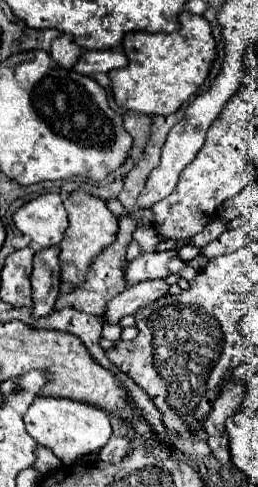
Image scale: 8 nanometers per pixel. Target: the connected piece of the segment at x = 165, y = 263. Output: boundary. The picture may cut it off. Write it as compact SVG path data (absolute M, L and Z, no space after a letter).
M177 249L141 253L127 267L127 283L137 283L143 279L161 279L171 273L175 273L187 281L197 275L195 269L191 269L185 261L179 259Z

